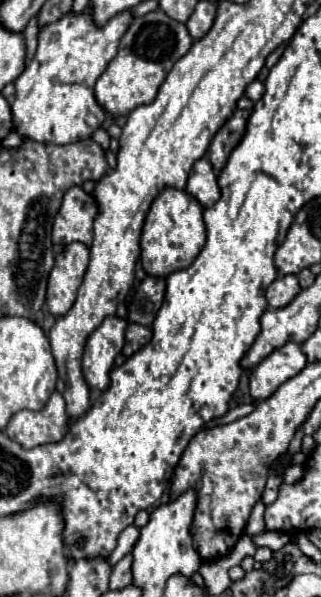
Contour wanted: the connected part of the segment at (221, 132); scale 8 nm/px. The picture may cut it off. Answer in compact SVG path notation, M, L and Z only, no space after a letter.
M236 109L234 115L214 135L214 139L212 139L210 147L208 147L208 159L210 159L210 163L212 163L212 167L214 167L216 173L222 171L222 167L226 165L230 153L242 141L244 133L246 133L248 119L250 119L250 111Z

